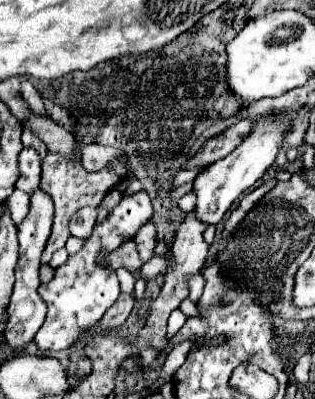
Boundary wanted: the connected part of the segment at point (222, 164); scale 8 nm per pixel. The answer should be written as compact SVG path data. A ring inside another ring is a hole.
M287 111L265 113L259 117L251 117L249 121L251 121L251 133L243 139L243 143L235 151L231 151L225 159L219 159L217 163L203 169L193 183L193 191L197 195L195 213L209 225L217 225L223 219L225 211L233 205L233 201L265 175L265 171L273 165L273 161L281 151L283 139L291 131L291 117Z

